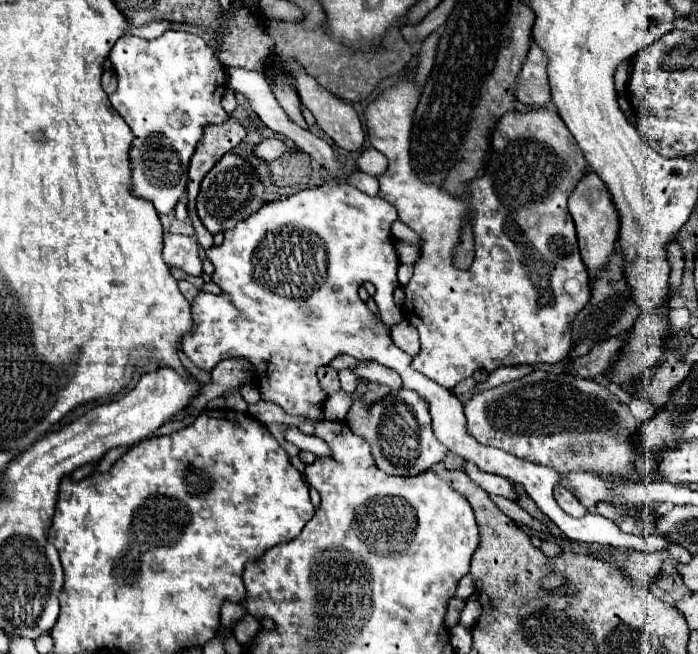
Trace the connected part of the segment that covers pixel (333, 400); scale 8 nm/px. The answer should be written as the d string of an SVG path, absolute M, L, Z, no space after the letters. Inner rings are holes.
M345 391L329 395L325 402L325 417L328 421L343 421L351 407L351 395Z

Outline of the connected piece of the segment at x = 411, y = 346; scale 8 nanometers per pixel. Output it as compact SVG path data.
M401 321L401 323L393 325L393 327L391 327L391 337L393 337L393 341L395 341L405 353L409 353L411 357L419 353L419 347L421 347L421 345L419 345L419 335L417 335L417 329L415 329L411 323Z

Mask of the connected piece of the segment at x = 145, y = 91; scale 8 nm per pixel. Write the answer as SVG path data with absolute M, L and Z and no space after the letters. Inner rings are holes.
M169 29L157 39L123 35L109 61L119 81L111 105L135 135L129 151L133 193L151 201L159 213L169 213L187 189L189 159L203 137L203 125L227 119L221 107L227 85L223 65L199 35L181 29Z

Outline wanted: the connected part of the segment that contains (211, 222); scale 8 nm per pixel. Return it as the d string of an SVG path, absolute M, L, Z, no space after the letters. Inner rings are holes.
M227 153L203 179L201 191L197 197L197 213L203 225L207 227L207 231L215 235L219 231L233 229L239 221L255 213L265 203L263 193L265 193L265 187L259 181L253 167L245 159L237 157L235 153Z

